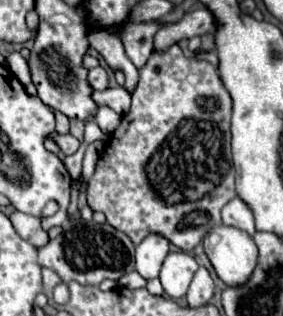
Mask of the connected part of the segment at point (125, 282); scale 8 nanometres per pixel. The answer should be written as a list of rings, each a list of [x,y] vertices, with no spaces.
[[[136,271],[124,275],[118,283],[120,283],[122,287],[128,287],[128,289],[140,289],[140,287],[146,287],[146,279],[140,277]]]

